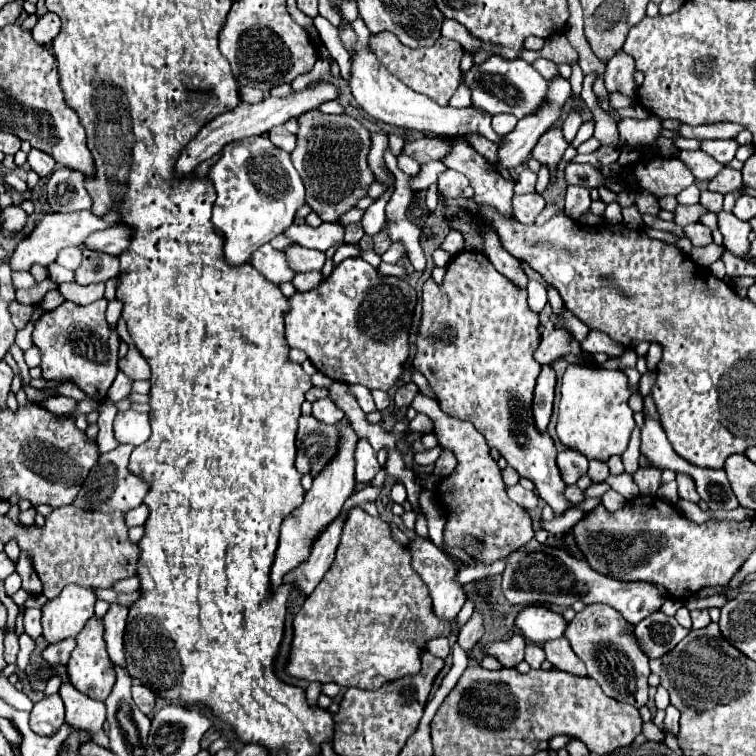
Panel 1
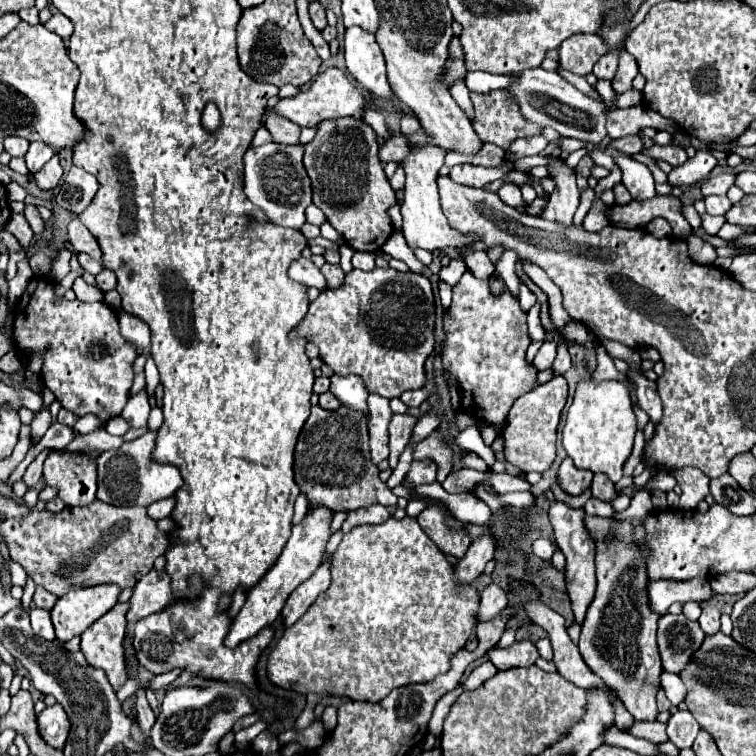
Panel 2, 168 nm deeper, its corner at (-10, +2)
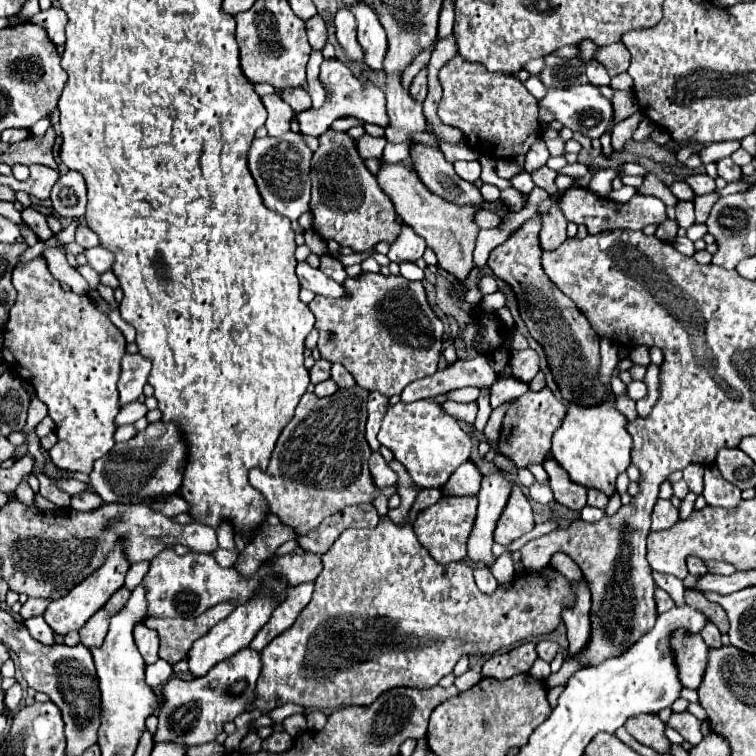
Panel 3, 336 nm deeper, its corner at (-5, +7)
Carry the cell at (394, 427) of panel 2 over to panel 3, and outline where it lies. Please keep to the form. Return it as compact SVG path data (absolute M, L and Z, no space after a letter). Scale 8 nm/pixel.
M417 400L411 404L397 402L389 406L381 422L379 442L393 452L395 460L407 468L413 482L421 488L445 486L449 476L471 456L471 436L463 432L459 422L435 400Z

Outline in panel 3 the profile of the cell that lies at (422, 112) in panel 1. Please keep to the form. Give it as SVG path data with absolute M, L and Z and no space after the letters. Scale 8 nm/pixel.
M339 8L333 22L335 22L335 28L337 28L337 40L339 40L341 48L345 50L345 54L351 60L361 62L363 60L363 50L357 44L357 24L355 24L353 12L347 10L347 8Z

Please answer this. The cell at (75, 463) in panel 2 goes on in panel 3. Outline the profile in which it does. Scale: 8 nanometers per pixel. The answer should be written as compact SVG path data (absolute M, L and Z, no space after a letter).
M83 492L75 498L71 498L71 508L79 510L79 512L93 512L93 508L101 508L103 500L101 496L93 494L93 492Z

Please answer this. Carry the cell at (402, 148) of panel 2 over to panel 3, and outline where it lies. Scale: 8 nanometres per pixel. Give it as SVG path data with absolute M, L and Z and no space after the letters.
M361 136L355 140L355 144L357 144L361 158L379 158L383 154L387 140L385 138L373 138L373 136Z

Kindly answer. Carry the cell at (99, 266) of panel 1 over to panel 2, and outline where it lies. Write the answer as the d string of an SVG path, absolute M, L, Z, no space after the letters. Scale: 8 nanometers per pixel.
M102 269L102 273L96 275L96 285L106 293L106 291L112 291L116 289L116 273L112 269Z

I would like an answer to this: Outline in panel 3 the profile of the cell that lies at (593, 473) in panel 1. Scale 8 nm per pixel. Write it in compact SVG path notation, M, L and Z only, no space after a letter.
M589 490L589 492L587 492L587 504L589 504L589 506L595 506L595 508L605 510L607 502L609 502L609 498L607 498L603 492L597 492L597 490Z

